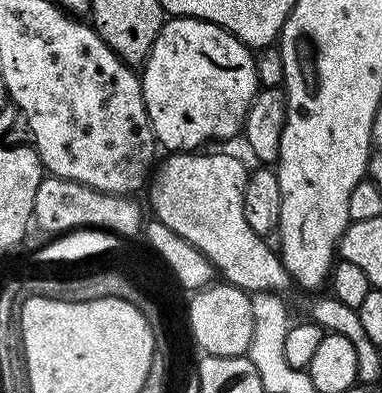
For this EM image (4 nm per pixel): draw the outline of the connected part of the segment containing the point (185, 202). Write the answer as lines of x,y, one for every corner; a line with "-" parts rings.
173,152
168,155
169,159
165,163
156,167
155,173
152,175
151,181
148,183
147,191
149,190
149,202
153,205
156,221
161,222
167,228
171,228
171,232
175,232
179,236
183,236
183,240
187,240
193,247
199,248
208,260
214,266
214,269
221,275
228,285
240,288
246,293
254,292
285,292
288,286
292,285
292,278
287,273
285,265
282,264
280,255
266,243
268,242
262,235
251,232
251,224
247,224
247,220
243,216
243,192
241,189
245,186
247,177
247,166
244,166
239,159
233,154
201,154
205,152

